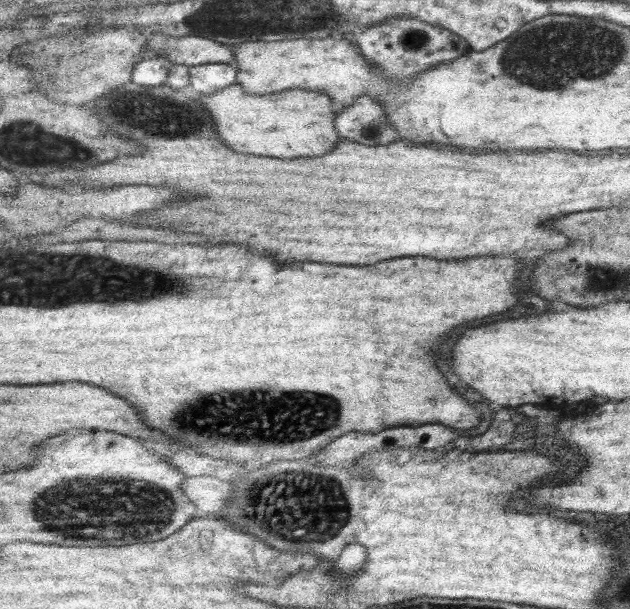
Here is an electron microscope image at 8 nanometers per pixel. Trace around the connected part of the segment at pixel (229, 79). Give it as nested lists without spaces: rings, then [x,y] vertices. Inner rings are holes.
[[[225,63],[190,66],[190,92],[213,94],[237,83],[237,67]]]

